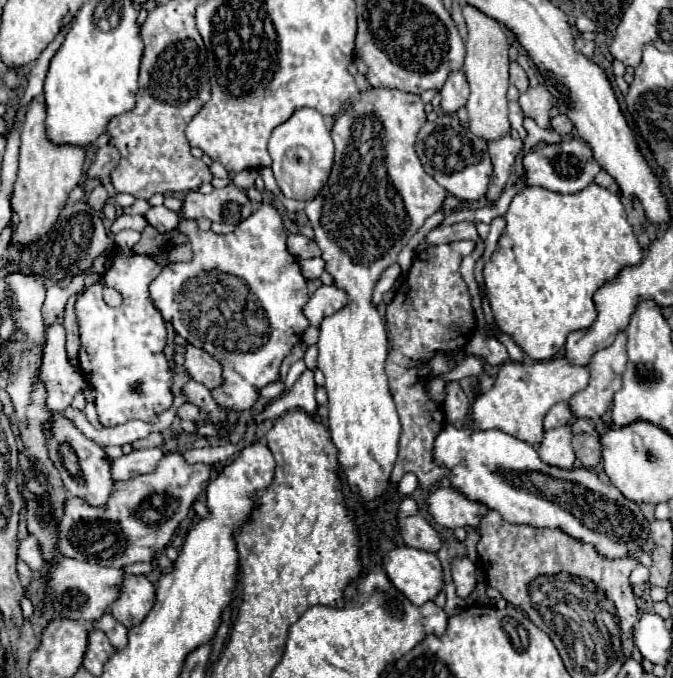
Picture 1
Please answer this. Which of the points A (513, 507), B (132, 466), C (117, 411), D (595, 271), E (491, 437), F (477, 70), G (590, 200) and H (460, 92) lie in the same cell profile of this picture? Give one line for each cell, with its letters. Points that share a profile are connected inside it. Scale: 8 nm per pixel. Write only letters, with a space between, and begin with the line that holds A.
A E
B
C
D G
F
H

